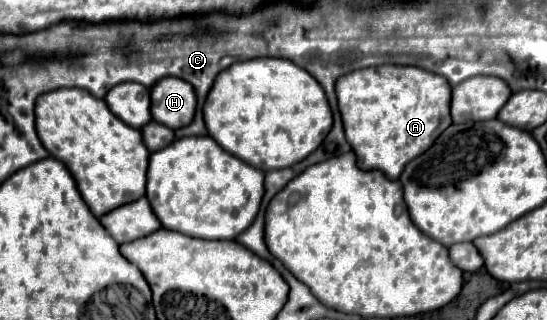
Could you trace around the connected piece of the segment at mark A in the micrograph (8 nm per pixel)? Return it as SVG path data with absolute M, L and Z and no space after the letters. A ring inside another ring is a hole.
M379 66L353 70L337 78L335 92L345 138L357 156L357 164L363 170L377 168L391 180L397 180L403 172L403 166L423 154L451 124L451 86L443 76L423 68ZM389 96L393 96L391 102Z

